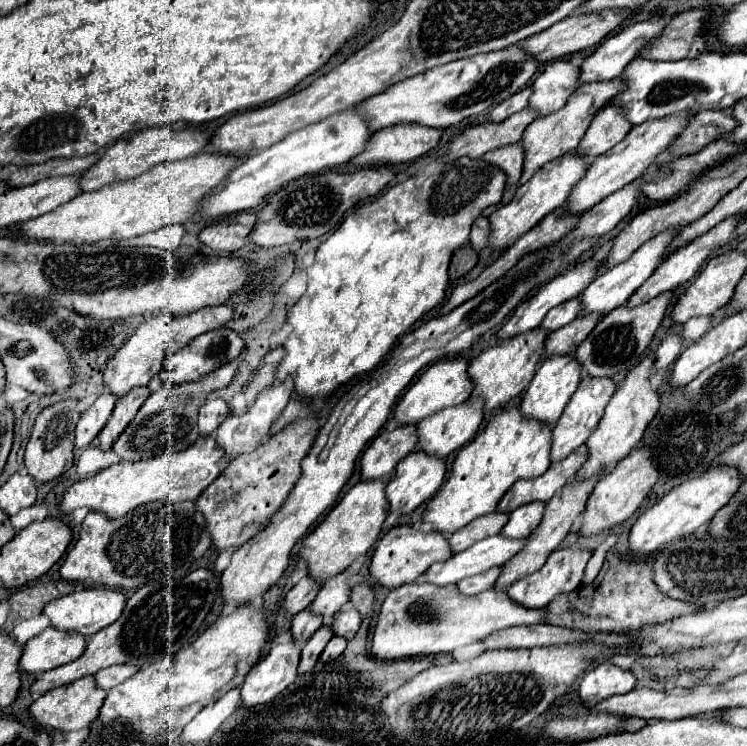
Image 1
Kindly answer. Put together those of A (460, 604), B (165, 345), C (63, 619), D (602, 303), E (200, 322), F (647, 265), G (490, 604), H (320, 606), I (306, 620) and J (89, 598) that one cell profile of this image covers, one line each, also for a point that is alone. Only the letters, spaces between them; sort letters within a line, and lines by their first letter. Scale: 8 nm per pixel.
A G
B E
C J
D F
H
I

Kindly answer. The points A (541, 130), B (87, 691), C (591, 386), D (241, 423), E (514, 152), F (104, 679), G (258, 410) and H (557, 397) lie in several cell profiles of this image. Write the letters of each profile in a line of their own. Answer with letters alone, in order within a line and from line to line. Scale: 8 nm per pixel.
A
B
C
D G
E
F
H

